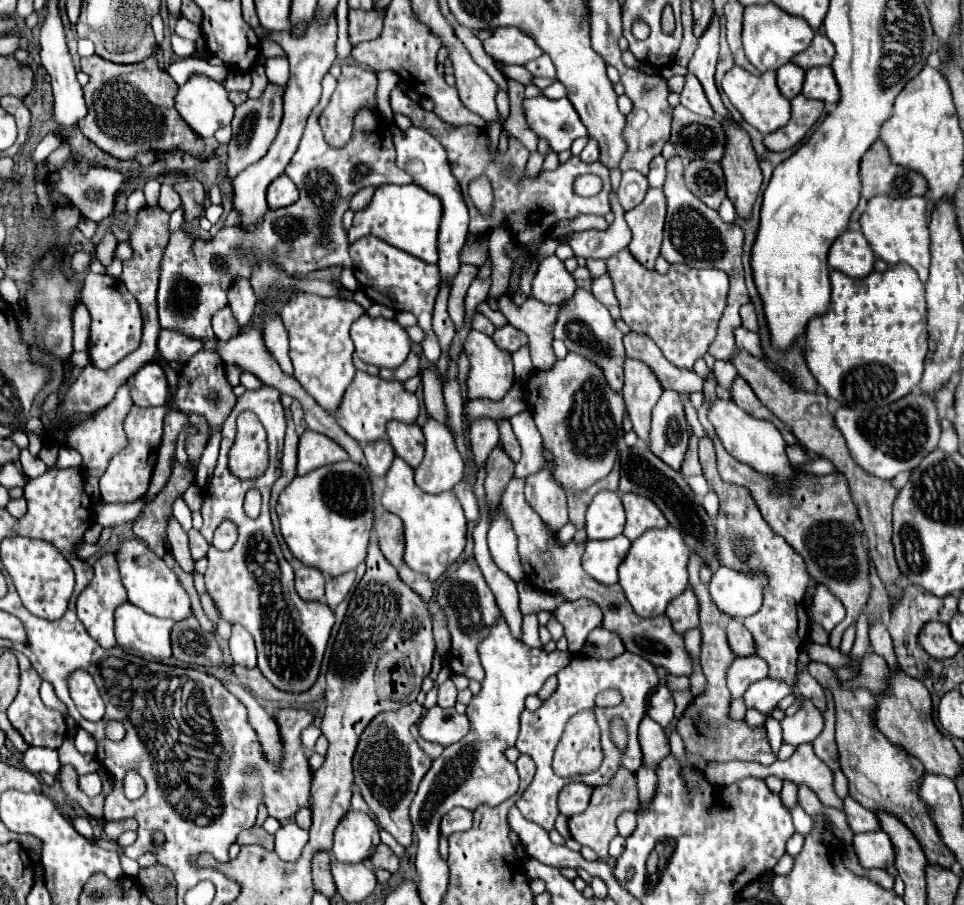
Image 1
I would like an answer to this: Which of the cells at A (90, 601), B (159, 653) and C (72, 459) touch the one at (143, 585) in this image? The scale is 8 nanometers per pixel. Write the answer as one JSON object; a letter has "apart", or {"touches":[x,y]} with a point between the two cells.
{"A":{"touches":[120,575]},"B":{"touches":[149,612]},"C":"apart"}

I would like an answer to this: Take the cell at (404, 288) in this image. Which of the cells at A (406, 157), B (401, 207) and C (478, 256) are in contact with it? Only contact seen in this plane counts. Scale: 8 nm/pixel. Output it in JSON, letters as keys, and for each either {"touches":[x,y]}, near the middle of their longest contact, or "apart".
{"A":{"touches":[439,271]},"B":{"touches":[395,247]},"C":"apart"}

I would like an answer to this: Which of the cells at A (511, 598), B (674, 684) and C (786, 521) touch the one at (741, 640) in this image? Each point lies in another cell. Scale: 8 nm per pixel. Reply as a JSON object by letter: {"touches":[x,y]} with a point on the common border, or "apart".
{"A":"apart","B":"apart","C":"apart"}

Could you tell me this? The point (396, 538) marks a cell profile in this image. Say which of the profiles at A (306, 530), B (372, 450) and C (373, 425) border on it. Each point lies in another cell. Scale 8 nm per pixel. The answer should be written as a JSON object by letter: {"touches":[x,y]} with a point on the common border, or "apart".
{"A":{"touches":[372,525]},"B":"apart","C":"apart"}

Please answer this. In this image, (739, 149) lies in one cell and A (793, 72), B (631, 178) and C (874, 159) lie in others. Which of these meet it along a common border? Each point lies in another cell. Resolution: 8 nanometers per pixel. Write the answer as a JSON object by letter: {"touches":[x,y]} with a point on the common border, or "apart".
{"A":"apart","B":"apart","C":"apart"}

